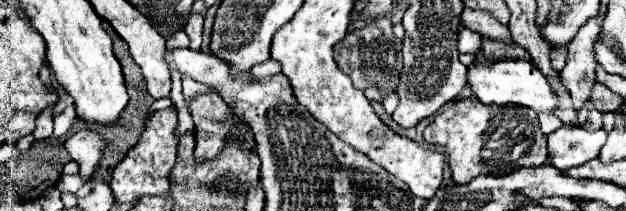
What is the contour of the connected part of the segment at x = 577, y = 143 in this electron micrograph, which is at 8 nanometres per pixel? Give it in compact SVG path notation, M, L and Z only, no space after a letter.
M558 128L556 132L552 132L552 136L548 136L548 152L552 156L552 164L558 170L568 170L598 158L604 142L604 130L586 132L584 128Z

